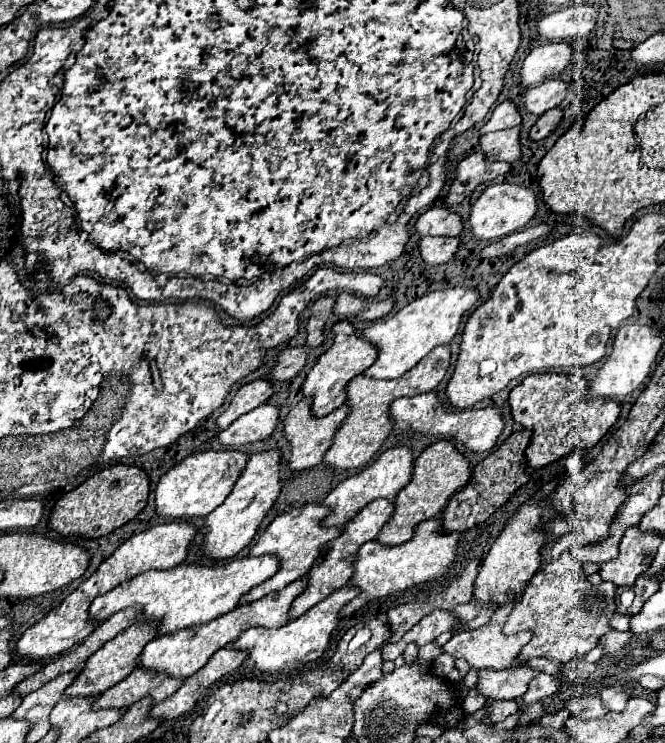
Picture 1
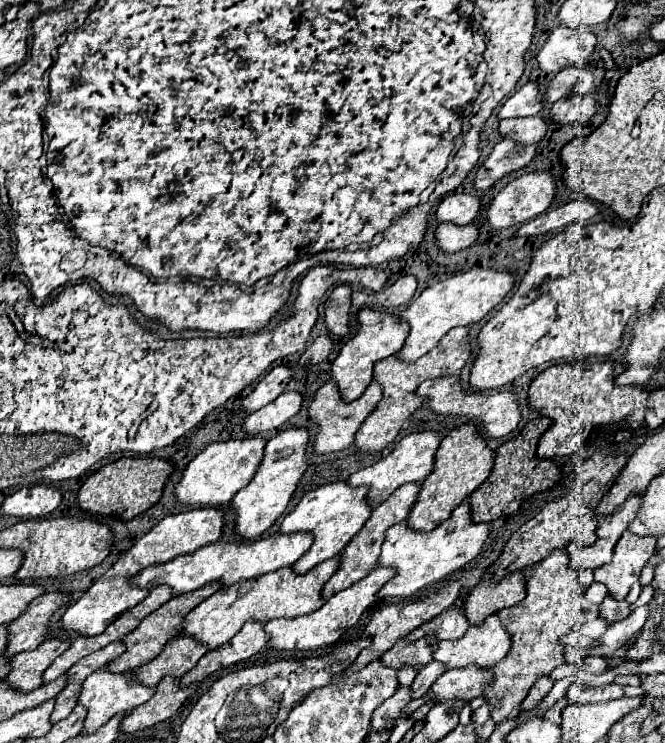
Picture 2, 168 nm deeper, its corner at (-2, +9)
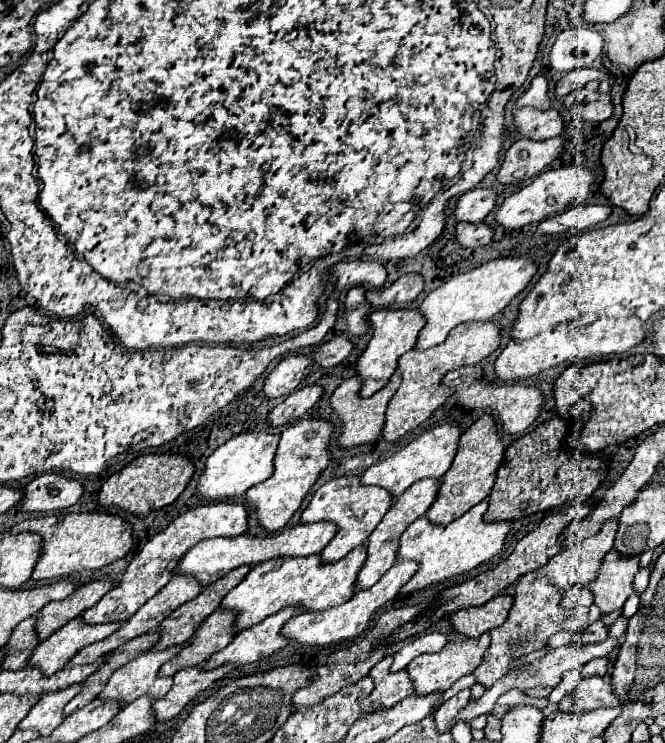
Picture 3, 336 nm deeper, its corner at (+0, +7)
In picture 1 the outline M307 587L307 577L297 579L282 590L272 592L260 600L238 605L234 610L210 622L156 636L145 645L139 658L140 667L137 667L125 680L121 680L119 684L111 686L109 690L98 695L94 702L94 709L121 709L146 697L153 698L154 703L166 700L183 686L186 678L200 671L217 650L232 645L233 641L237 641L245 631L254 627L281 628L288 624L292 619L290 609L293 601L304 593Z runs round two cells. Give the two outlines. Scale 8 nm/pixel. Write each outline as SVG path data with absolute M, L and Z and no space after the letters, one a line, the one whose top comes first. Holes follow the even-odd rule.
M307 577L297 579L282 590L272 592L260 600L238 605L234 610L226 612L226 614L222 614L210 622L177 630L171 634L158 635L145 645L139 658L140 668L167 673L170 677L189 678L189 676L200 671L213 657L213 654L217 653L217 650L232 645L233 641L237 641L237 638L250 628L281 628L281 626L288 624L292 619L290 609L292 609L293 601L301 593L304 593L307 587Z
M137 667L125 680L121 680L119 684L111 686L109 690L105 690L101 695L98 695L94 702L94 709L121 709L121 707L129 707L141 698L146 697L153 698L154 703L161 702L173 695L177 689L183 686L183 683L185 683L185 679L170 677L167 673Z

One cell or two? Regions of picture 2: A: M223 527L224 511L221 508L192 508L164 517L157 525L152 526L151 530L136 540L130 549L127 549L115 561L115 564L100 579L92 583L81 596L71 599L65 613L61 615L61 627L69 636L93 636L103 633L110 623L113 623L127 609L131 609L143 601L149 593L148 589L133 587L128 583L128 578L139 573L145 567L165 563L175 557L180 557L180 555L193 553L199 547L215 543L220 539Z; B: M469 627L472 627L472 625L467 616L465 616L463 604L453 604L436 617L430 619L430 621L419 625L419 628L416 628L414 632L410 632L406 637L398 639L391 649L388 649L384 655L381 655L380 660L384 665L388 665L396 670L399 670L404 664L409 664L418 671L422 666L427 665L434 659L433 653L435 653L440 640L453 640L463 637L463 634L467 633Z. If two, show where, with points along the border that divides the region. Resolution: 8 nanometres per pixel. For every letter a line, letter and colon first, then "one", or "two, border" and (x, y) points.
A: one
B: two, border (405, 638), (414, 640), (434, 633), (440, 639)

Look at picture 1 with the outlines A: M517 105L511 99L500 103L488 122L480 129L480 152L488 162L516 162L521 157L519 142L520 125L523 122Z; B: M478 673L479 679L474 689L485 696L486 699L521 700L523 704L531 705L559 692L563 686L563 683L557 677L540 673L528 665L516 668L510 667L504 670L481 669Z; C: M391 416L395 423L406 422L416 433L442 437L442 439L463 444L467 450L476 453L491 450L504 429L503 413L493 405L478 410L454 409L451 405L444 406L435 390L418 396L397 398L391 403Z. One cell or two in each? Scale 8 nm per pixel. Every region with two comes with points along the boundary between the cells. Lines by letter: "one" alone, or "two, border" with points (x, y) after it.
A: two, border (519, 126), (500, 129), (481, 134)
B: two, border (538, 671), (528, 682), (521, 699)
C: one

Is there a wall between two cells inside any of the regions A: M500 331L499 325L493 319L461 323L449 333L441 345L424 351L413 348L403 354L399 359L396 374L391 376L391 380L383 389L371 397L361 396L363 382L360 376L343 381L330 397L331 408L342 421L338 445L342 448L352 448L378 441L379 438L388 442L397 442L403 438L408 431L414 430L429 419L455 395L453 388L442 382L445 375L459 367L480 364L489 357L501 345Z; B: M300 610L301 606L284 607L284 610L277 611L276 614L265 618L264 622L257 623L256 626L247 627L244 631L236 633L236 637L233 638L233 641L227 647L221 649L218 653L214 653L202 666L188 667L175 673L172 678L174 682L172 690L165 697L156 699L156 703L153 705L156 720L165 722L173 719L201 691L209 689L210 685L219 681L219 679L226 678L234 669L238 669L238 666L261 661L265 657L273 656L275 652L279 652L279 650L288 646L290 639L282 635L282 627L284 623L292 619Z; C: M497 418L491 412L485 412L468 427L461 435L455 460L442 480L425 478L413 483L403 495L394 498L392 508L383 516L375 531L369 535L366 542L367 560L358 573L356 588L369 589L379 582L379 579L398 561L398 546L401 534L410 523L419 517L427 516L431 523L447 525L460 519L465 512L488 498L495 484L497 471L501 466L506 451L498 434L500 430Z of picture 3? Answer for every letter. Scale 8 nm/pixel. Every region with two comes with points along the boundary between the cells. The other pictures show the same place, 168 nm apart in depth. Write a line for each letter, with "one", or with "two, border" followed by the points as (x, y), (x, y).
A: two, border (398, 369), (401, 374), (401, 380), (387, 403), (384, 424), (381, 429), (382, 437)
B: two, border (238, 665), (227, 662), (210, 669), (202, 666)
C: two, border (440, 480), (436, 497), (426, 510), (426, 515)

